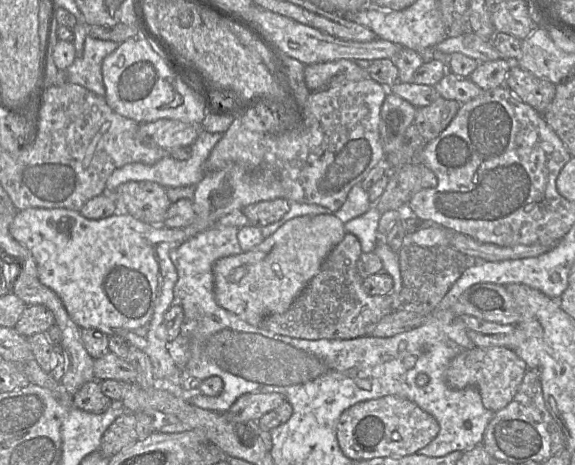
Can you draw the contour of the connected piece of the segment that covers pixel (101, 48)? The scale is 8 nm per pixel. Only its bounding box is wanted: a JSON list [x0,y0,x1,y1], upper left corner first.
[66,35,118,96]

